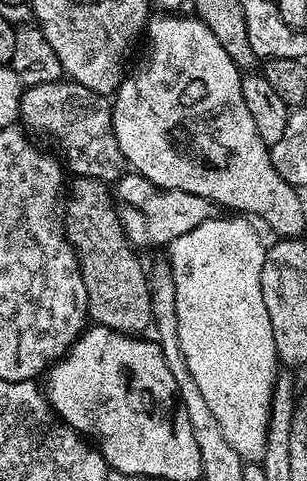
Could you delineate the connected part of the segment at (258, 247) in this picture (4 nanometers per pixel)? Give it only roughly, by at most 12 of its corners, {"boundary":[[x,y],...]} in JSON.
{"boundary":[[217,217],[167,248],[178,341],[222,436],[263,460],[278,374],[266,243]]}

